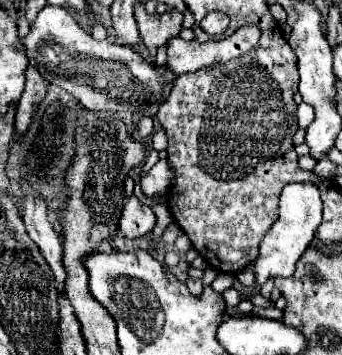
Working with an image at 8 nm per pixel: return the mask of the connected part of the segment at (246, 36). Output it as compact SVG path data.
M255 24L241 26L231 36L221 40L199 42L197 38L183 40L181 36L175 36L167 44L167 66L175 74L185 74L211 64L225 64L253 50L259 44L259 38L261 30Z

